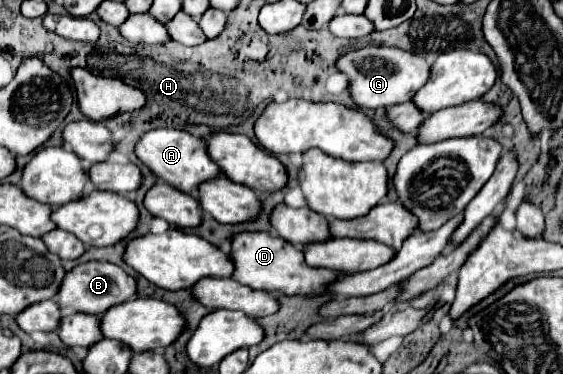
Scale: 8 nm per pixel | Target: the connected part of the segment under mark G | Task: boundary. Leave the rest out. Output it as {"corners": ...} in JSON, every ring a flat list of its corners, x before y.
{"corners":[[363,47,343,53,335,67,347,75,349,79,349,95,351,101,359,109,379,109,393,103,411,101,417,89,421,89,429,79,429,63,419,55,411,55,399,47]]}

